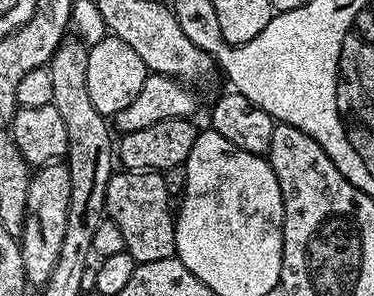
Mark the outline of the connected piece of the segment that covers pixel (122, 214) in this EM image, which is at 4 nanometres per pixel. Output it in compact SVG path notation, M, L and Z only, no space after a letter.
M117 170L107 182L104 215L113 220L115 226L119 226L119 231L123 233L125 251L129 252L137 264L159 262L177 251L175 212L169 209L169 188L165 185L165 179L156 170Z

